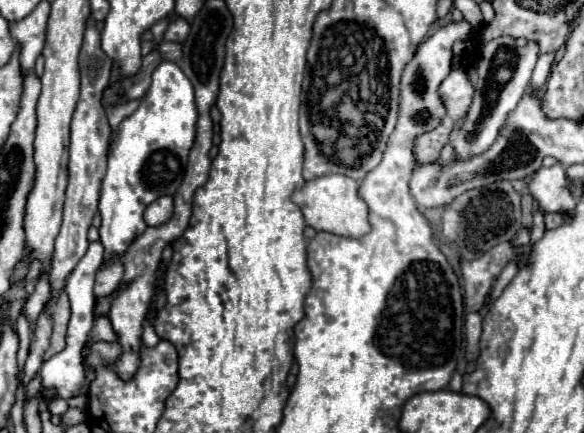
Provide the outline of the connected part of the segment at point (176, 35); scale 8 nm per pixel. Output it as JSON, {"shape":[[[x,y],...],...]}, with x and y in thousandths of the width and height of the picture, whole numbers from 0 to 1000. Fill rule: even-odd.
{"shape":[[[307,39],[303,48],[289,53],[279,90],[283,90],[283,95],[296,95],[296,99],[313,99],[320,81],[324,81],[324,53]]]}

